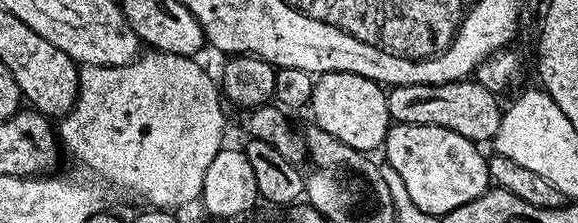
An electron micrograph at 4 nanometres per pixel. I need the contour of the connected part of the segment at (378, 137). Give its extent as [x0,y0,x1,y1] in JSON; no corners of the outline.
[310,71,388,154]

